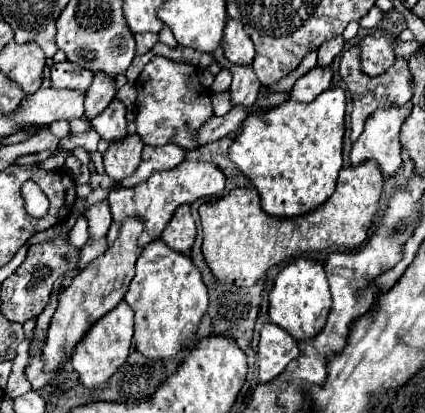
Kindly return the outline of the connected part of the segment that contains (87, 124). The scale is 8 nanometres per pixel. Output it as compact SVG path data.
M69 119L69 125L71 125L71 135L83 135L91 129L91 121L85 121L85 119Z

